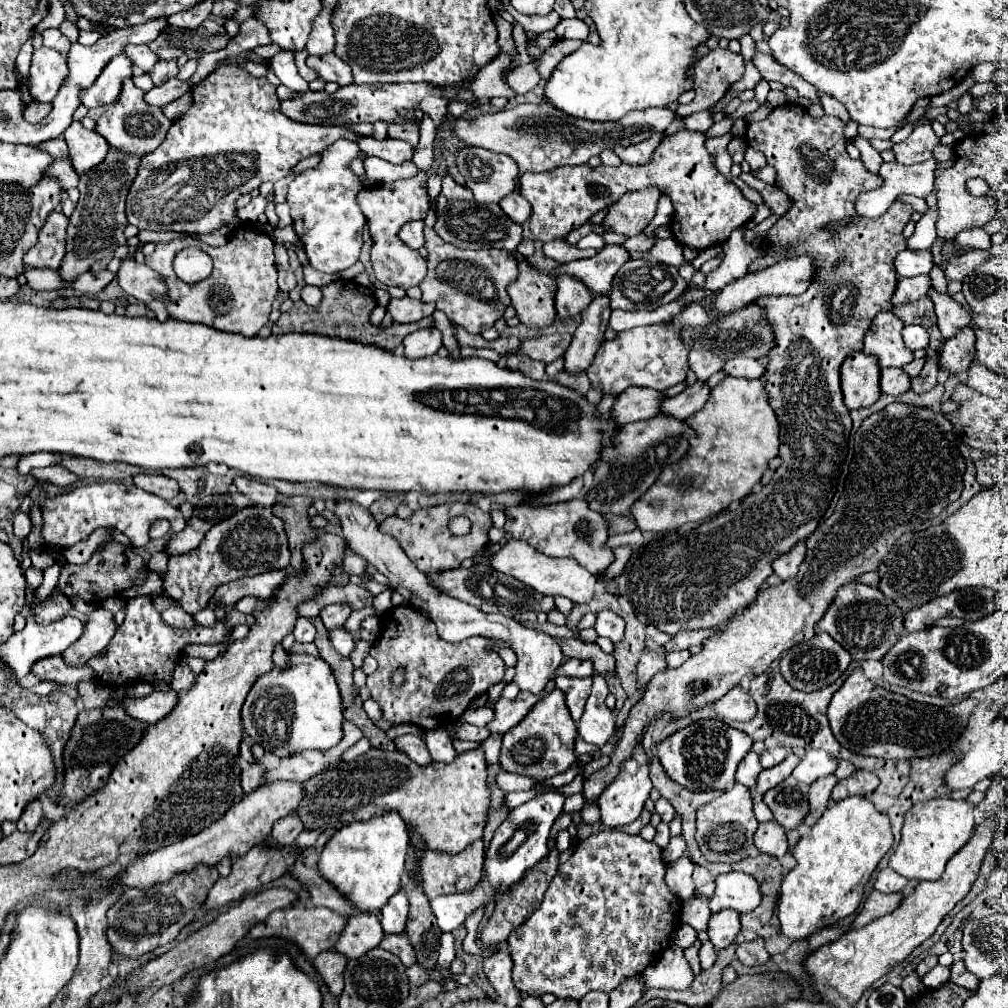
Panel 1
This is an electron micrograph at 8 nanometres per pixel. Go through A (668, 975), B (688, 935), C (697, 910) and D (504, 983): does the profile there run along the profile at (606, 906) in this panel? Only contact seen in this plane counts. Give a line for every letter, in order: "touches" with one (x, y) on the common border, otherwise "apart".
A: touches (656, 958)
B: touches (673, 933)
C: touches (680, 912)
D: touches (512, 969)

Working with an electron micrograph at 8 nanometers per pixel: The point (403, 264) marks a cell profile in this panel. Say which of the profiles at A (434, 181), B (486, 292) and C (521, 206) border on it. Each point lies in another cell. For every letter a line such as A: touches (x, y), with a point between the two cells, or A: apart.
A: touches (427, 187)
B: touches (426, 273)
C: apart

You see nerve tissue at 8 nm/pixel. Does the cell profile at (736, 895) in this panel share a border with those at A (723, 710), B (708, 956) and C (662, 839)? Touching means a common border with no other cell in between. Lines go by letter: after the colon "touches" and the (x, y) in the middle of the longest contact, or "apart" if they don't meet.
A: apart
B: apart
C: apart

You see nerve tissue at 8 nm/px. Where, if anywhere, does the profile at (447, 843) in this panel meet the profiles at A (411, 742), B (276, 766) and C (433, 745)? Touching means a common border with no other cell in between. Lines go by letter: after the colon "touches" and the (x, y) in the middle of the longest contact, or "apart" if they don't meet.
A: touches (413, 760)
B: touches (312, 775)
C: touches (445, 762)

